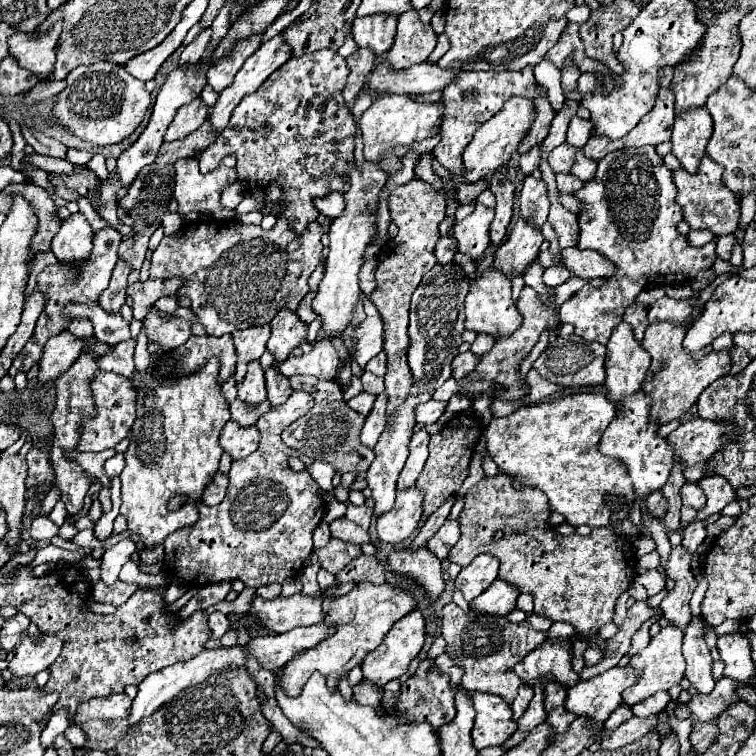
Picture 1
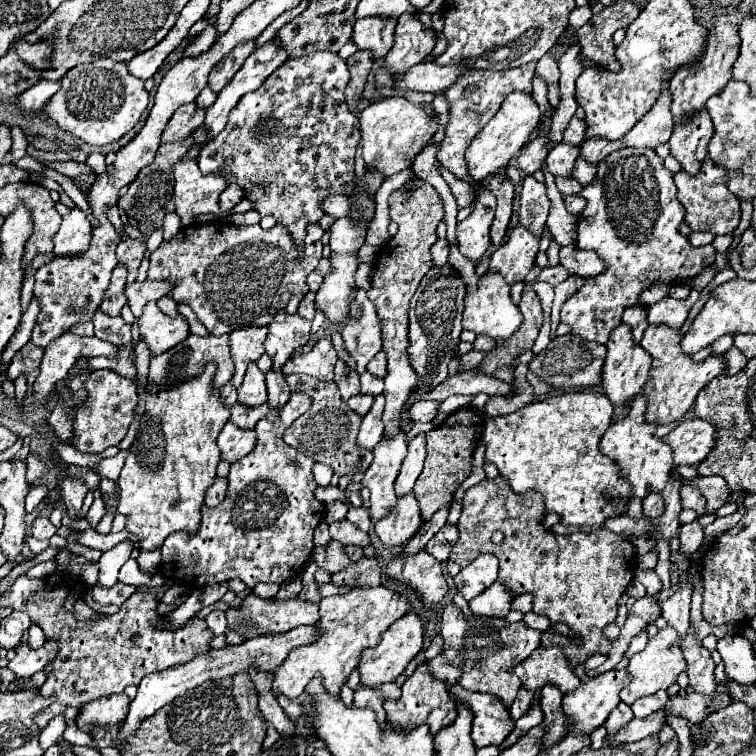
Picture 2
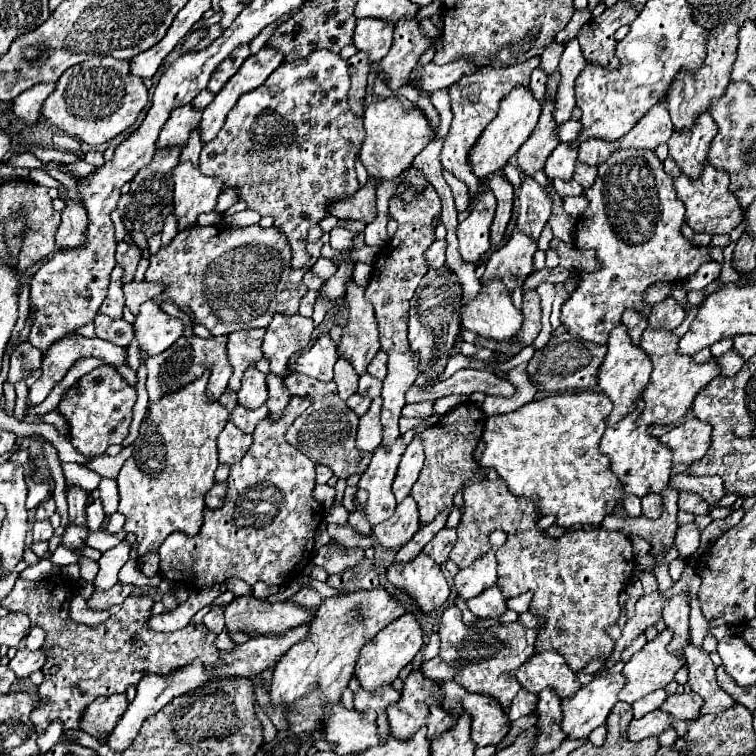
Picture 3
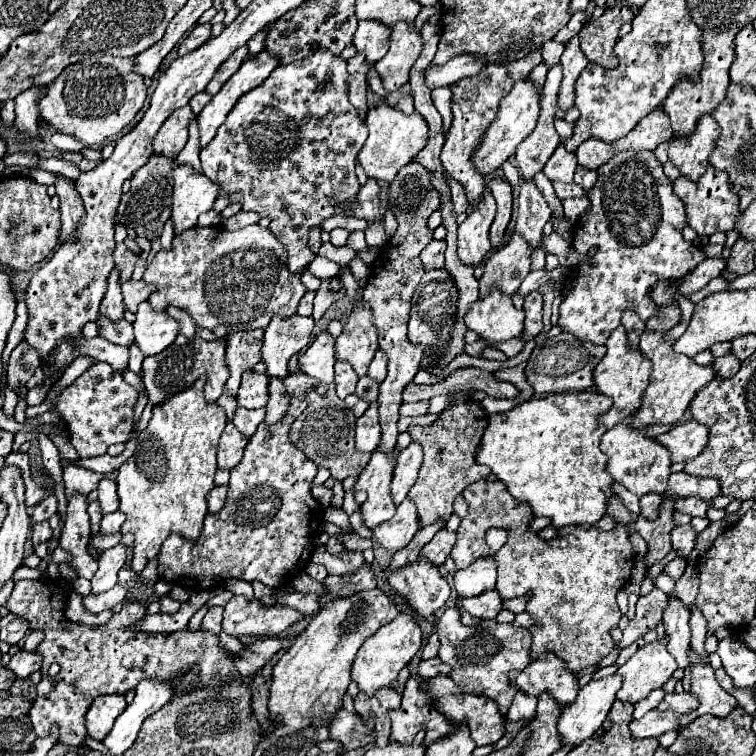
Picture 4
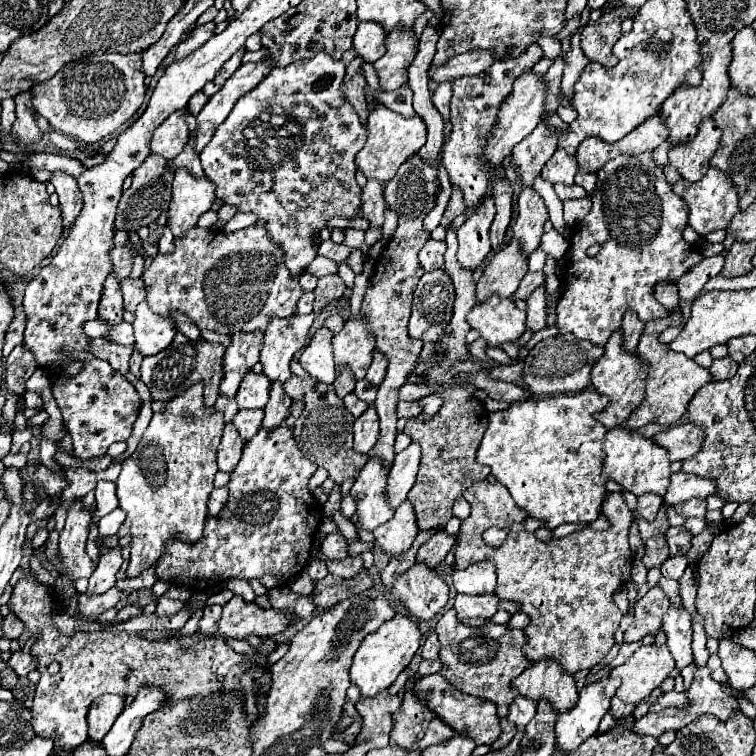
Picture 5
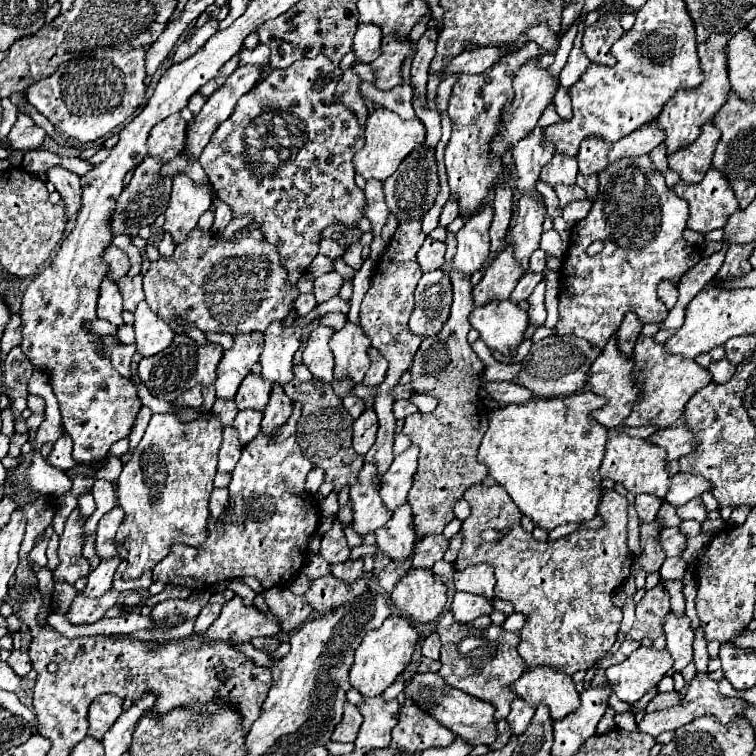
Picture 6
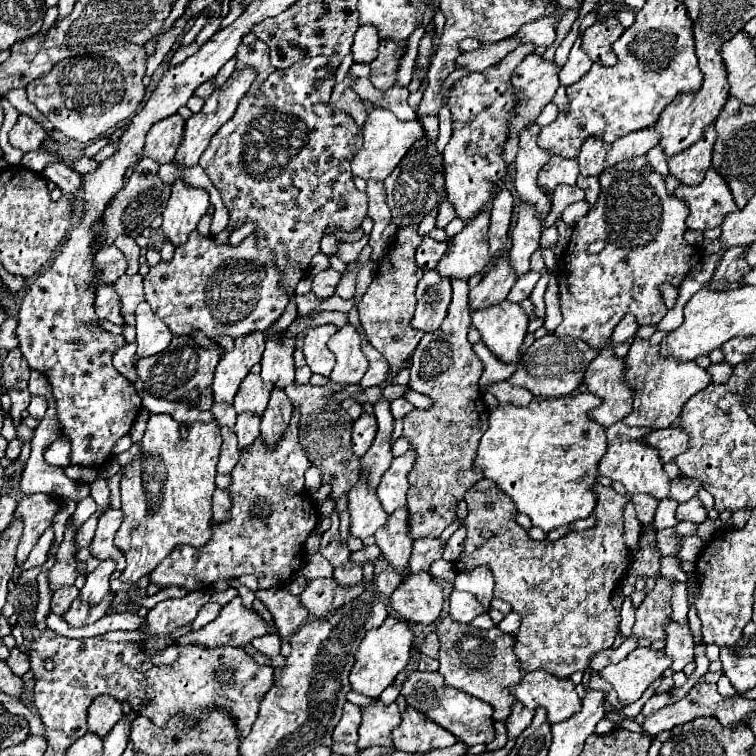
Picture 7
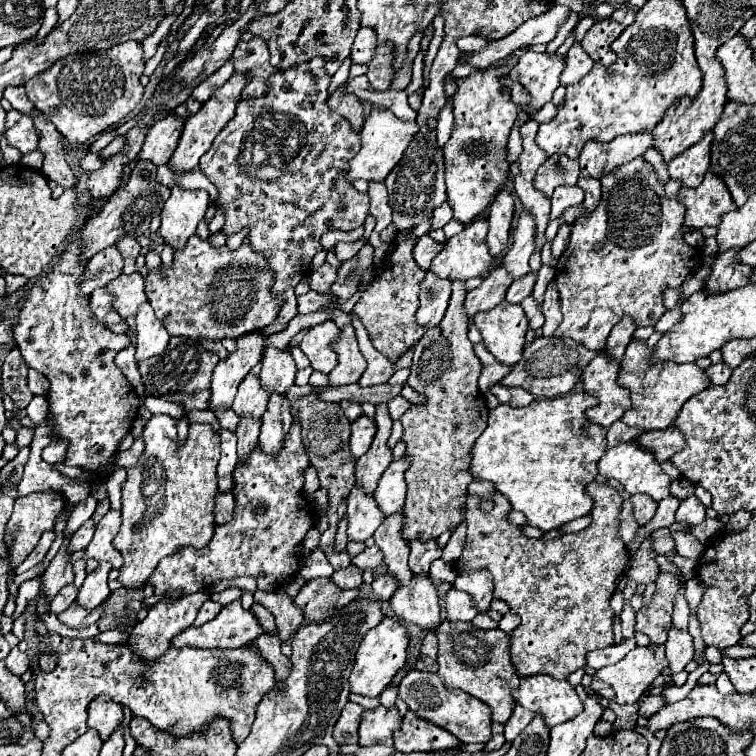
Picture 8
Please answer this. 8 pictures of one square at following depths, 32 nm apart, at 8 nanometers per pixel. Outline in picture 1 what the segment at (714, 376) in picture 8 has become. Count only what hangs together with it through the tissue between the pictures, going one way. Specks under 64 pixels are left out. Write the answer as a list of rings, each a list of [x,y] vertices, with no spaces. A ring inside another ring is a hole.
[[[732,346],[732,350],[730,350],[730,374],[742,372],[748,366],[748,362],[750,362],[748,354],[742,348]]]

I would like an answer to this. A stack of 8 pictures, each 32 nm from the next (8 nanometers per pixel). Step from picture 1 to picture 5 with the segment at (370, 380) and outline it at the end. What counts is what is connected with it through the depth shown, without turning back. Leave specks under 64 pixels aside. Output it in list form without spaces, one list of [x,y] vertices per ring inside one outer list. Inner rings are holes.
[[[360,380],[360,382],[356,382],[354,394],[356,394],[360,400],[364,400],[364,402],[370,406],[370,404],[374,404],[374,400],[376,400],[376,386],[368,384],[366,380]]]

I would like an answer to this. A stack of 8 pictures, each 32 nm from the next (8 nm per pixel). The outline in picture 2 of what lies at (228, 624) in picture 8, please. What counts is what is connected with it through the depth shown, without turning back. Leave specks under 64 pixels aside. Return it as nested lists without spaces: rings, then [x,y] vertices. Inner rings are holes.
[[[254,594],[242,600],[240,608],[226,610],[226,620],[230,630],[238,630],[244,624],[252,624],[264,634],[282,634],[302,624],[314,624],[318,620],[318,606],[302,602],[298,598],[290,600],[262,600]]]

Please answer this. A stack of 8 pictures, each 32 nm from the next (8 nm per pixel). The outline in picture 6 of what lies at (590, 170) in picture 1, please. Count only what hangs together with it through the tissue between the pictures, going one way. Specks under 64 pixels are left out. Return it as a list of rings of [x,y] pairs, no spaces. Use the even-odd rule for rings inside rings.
[[[578,174],[576,184],[578,184],[582,190],[586,190],[588,200],[594,202],[594,198],[596,198],[596,194],[598,194],[598,176],[594,176],[594,174],[592,174],[592,176],[582,176],[582,174]]]

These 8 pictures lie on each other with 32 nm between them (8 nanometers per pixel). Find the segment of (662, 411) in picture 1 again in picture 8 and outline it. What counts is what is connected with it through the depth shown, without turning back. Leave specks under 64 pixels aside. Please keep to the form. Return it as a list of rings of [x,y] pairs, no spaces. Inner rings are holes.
[[[632,340],[624,352],[616,380],[630,392],[632,406],[620,420],[640,430],[664,430],[672,424],[682,404],[694,394],[706,390],[710,380],[696,364],[650,364],[650,354],[652,350],[638,340]]]

